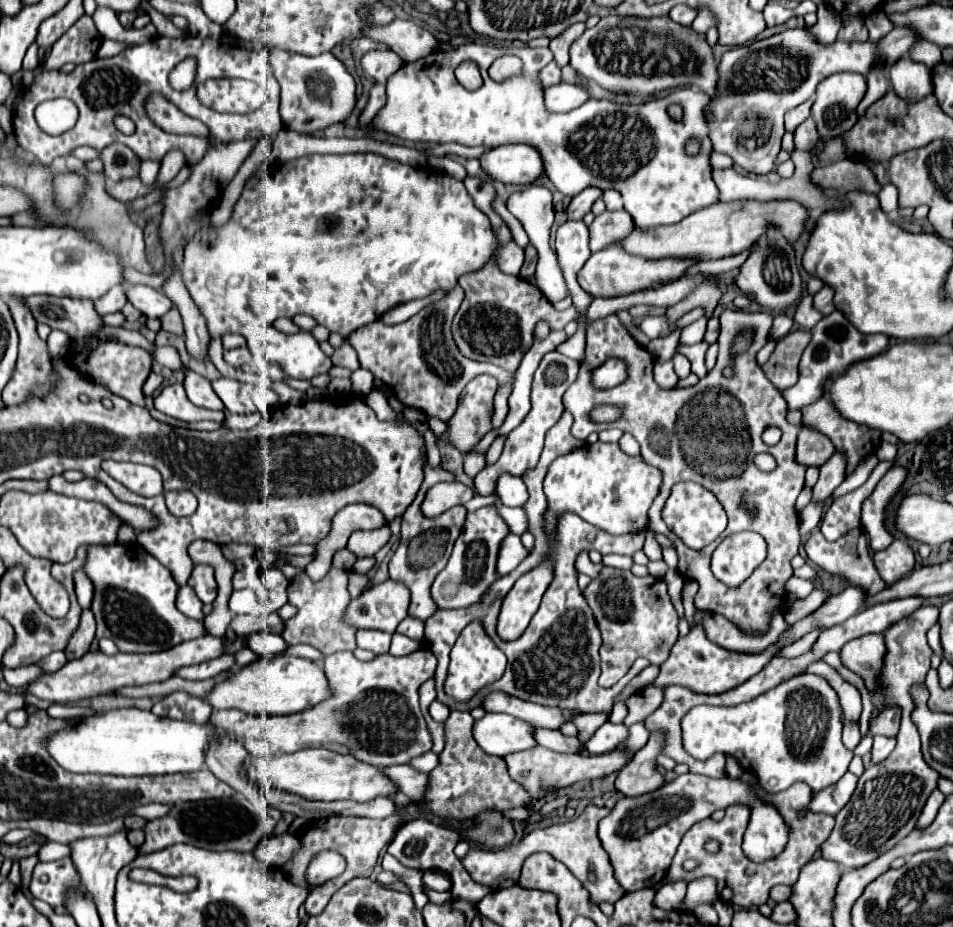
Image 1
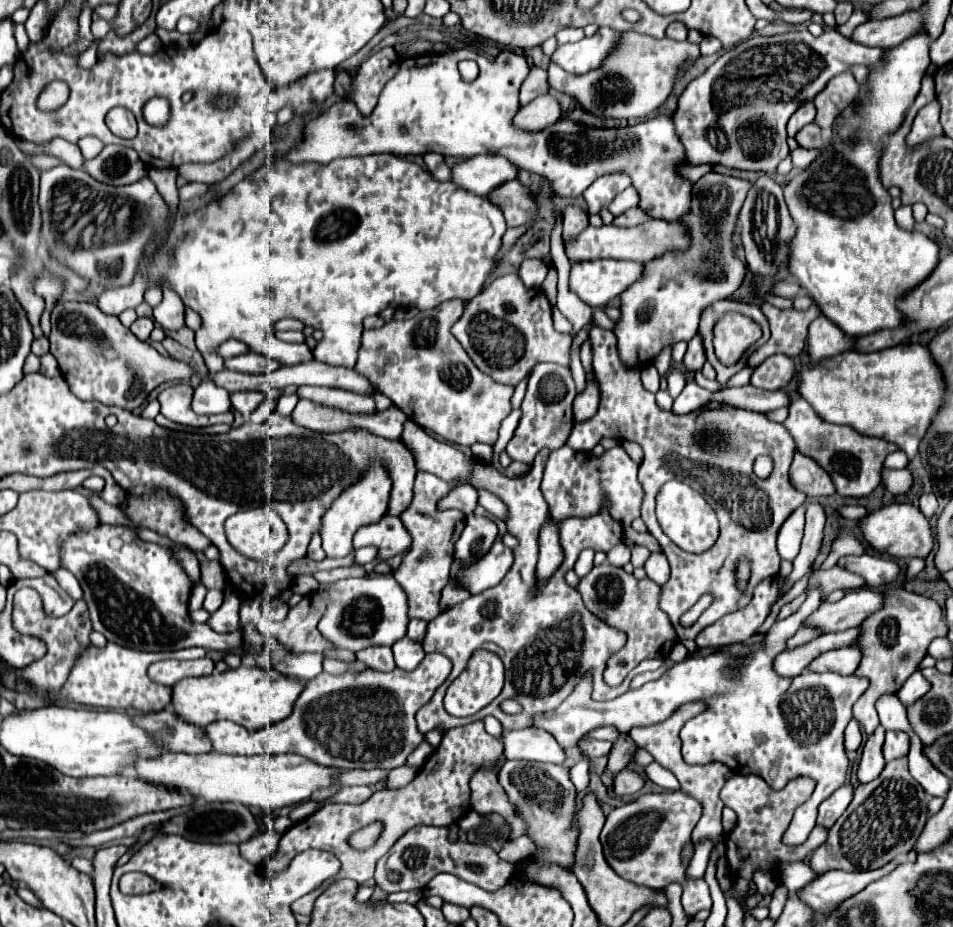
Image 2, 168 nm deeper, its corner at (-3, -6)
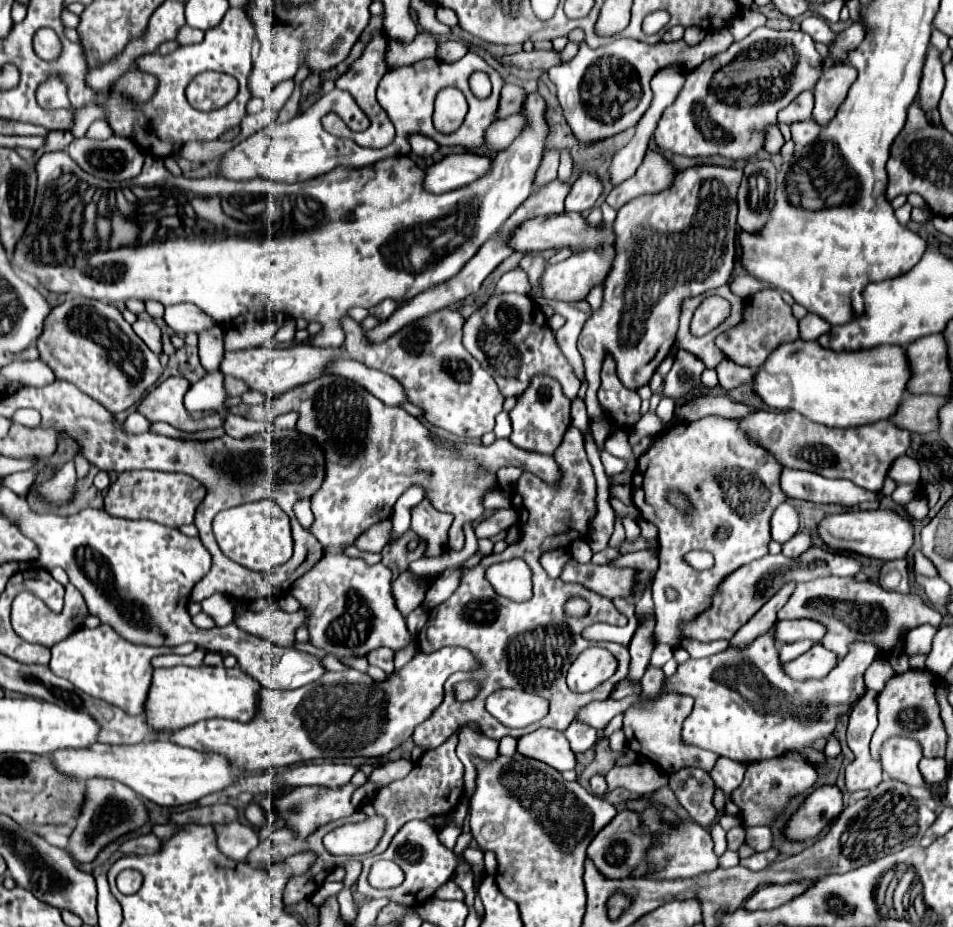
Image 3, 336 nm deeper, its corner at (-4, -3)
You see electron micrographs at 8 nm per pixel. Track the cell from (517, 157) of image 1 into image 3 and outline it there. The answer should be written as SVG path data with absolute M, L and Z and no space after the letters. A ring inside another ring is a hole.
M450 154L426 170L426 188L434 194L464 188L490 172L492 160L482 154Z

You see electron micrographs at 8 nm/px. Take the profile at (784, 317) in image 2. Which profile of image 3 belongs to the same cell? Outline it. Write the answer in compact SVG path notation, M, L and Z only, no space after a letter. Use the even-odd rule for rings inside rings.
M766 290L766 292L760 292L760 294L752 296L750 300L746 300L744 324L718 336L716 344L728 354L728 358L732 362L758 370L778 346L782 346L786 342L794 342L798 338L800 338L798 318L792 314L792 308L782 300L778 290Z

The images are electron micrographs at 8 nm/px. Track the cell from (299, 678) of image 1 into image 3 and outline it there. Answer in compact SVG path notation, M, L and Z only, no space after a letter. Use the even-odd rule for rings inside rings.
M174 666L154 670L150 696L146 702L146 716L150 726L158 732L176 732L208 718L228 718L248 722L258 714L260 684L246 672L226 666Z

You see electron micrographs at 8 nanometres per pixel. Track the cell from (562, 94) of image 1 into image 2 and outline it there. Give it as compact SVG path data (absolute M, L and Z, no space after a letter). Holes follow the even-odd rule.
M541 95L533 103L521 107L517 115L513 117L513 123L517 127L523 127L527 131L541 131L561 117L561 107L551 95Z

